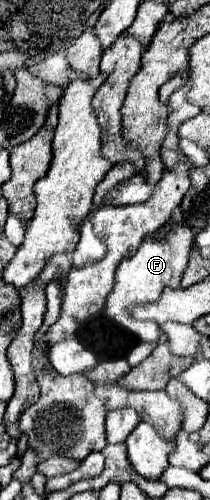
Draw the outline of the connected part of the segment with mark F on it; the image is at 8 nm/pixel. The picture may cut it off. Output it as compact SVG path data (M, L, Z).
M174 225L172 231L166 235L166 239L162 239L162 241L154 241L154 239L146 237L140 243L138 251L132 257L124 259L116 271L116 285L108 297L108 317L114 319L124 329L132 331L144 343L158 341L158 327L154 323L148 325L146 321L132 319L130 307L158 301L164 287L180 287L180 277L188 265L192 239L194 239L194 235L192 235L190 227L186 227L186 225L182 225L182 227Z

